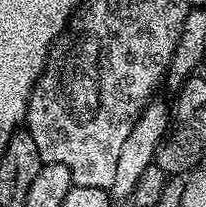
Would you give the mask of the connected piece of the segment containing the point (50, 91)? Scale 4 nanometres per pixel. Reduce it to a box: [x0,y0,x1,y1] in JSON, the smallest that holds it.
[25,31,178,191]

